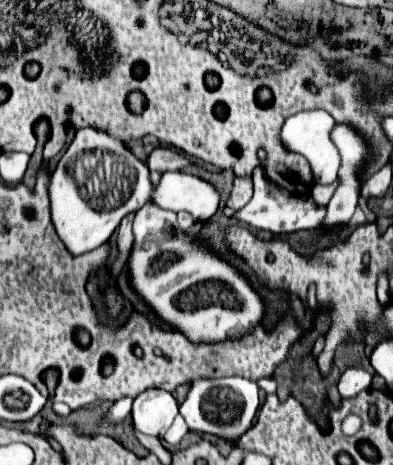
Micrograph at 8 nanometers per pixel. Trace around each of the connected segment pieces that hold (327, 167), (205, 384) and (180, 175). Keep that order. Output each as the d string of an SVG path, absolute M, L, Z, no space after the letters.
M305 110L305 112L297 112L293 116L289 116L279 132L279 138L283 142L283 146L289 152L301 154L307 158L307 162L311 164L311 172L315 176L315 182L319 184L331 184L337 180L337 170L339 170L339 154L335 152L335 144L331 144L329 132L331 132L331 124L335 124L335 120L331 118L329 112L325 110Z
M241 376L195 380L191 384L185 402L179 408L181 416L185 418L191 430L223 438L233 446L237 446L241 436L253 426L257 410L259 410L259 386L257 382Z
M165 172L161 176L161 182L157 188L151 186L151 192L155 192L155 196L147 196L147 200L155 200L161 208L173 210L173 212L189 212L193 216L195 222L205 222L209 220L217 210L219 210L219 190L215 184L193 176L193 174L185 174L185 172Z

